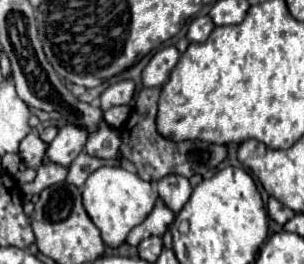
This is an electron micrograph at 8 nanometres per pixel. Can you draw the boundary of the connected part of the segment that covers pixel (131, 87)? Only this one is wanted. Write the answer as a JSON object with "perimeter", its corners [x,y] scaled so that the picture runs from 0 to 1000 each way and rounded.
{"perimeter":[[[398,303],[365,318],[339,356],[332,356],[332,417],[359,417],[365,402],[391,394],[424,394],[444,356],[444,311],[438,303]]]}

